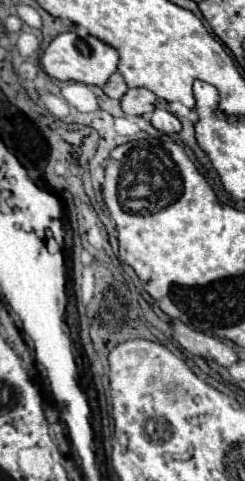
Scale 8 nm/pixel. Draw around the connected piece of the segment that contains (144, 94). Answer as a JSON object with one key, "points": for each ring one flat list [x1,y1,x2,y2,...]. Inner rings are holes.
{"points":[[130,88,120,102,128,116,144,116,158,106,158,98,148,88]]}

